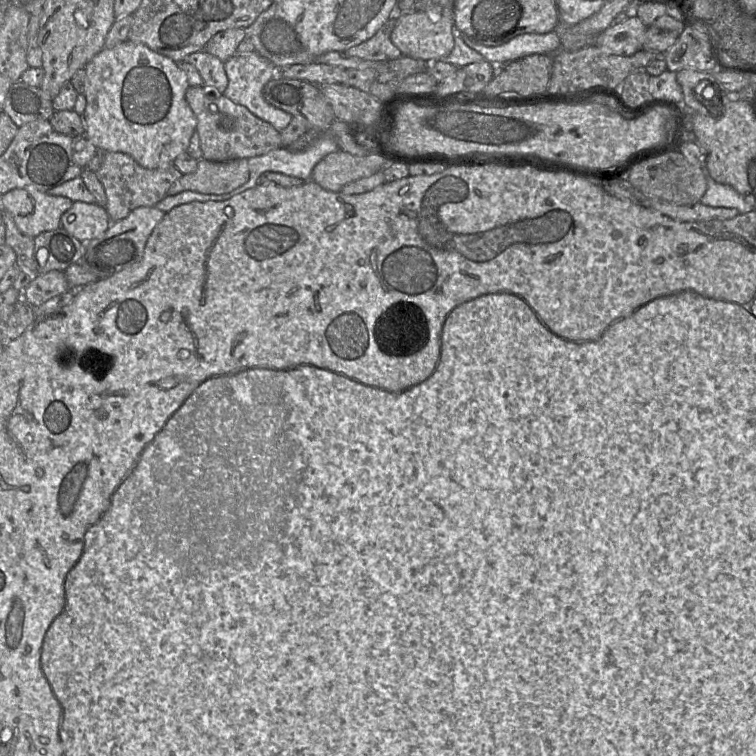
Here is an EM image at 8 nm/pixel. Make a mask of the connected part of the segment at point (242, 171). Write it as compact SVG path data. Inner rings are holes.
M247 159L227 162L198 160L194 172L182 175L168 190L167 195L184 191L219 195L231 192L249 179Z

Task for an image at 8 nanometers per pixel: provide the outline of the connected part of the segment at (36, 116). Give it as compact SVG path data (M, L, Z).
M21 80L8 90L3 111L17 127L34 120L49 120L55 112L52 99L46 92Z

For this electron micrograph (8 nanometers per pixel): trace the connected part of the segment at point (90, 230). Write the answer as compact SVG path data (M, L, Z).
M81 201L73 202L60 221L61 227L82 243L100 238L112 223L104 207Z

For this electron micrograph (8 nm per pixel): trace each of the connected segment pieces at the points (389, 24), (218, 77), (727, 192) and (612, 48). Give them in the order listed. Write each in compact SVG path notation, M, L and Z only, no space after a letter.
M395 15L387 20L370 39L349 48L344 53L350 57L373 62L391 61L401 57L401 51L391 41L394 25Z
M206 50L190 54L185 61L191 63L198 70L204 86L214 87L224 94L228 85L224 62Z
M703 166L701 169L707 182L707 190L700 200L702 204L711 207L734 208L739 213L747 213L753 210L752 205L734 188L730 185L716 182L710 176L706 166Z
M630 16L601 32L594 39L594 45L607 54L631 56L642 49L647 29L637 16Z

